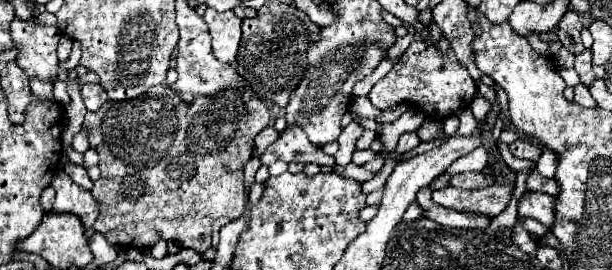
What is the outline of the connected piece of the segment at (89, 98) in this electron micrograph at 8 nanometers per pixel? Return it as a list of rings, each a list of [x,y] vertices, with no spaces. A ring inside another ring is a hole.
[[[83,84],[81,86],[81,98],[83,98],[87,110],[97,110],[109,100],[107,92],[101,88],[101,84]]]

